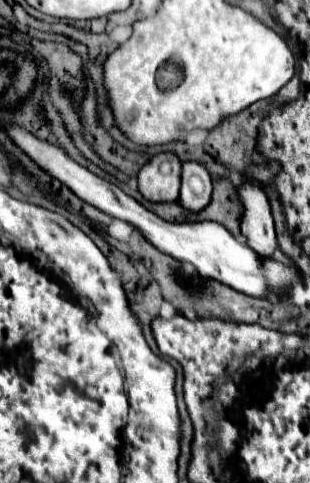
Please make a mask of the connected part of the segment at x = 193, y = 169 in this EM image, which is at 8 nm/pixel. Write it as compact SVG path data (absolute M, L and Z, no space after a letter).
M195 161L185 163L181 173L181 195L177 203L189 213L199 213L209 205L209 199L211 199L211 177L207 169Z

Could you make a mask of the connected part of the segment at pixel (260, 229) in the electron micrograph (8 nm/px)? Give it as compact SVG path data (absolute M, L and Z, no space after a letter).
M245 181L239 187L239 195L243 197L243 207L245 207L241 233L247 237L247 245L253 251L257 251L257 255L271 257L279 245L275 237L269 201L263 187L255 181Z

